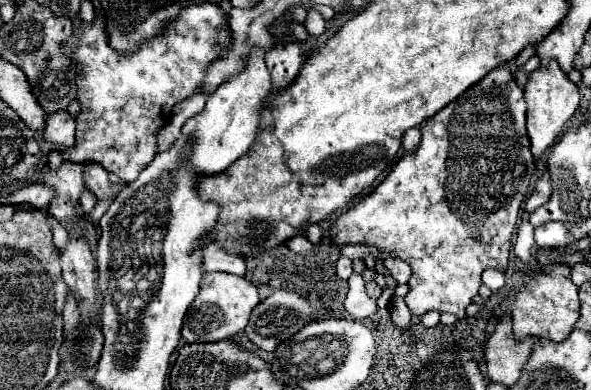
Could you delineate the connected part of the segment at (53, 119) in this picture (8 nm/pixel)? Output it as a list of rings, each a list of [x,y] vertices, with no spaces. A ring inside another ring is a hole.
[[[68,112],[48,114],[46,126],[42,130],[42,138],[50,144],[72,146],[74,144],[74,126],[76,126],[76,122]]]

